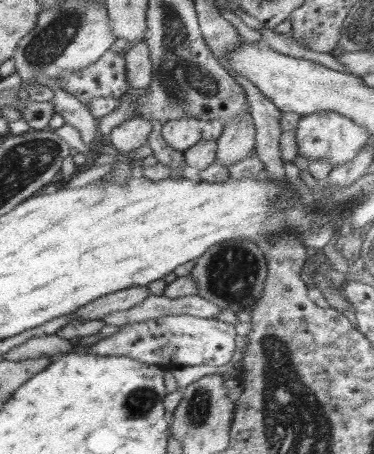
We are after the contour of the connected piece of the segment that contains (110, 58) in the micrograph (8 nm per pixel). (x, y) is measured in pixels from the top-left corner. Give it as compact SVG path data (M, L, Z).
M121 45L119 52L109 49L101 58L98 58L97 62L92 63L92 65L78 71L62 72L56 80L57 84L64 91L76 97L81 104L83 103L86 106L90 105L91 99L96 99L97 97L119 99L130 87L126 81L125 53L121 52Z

